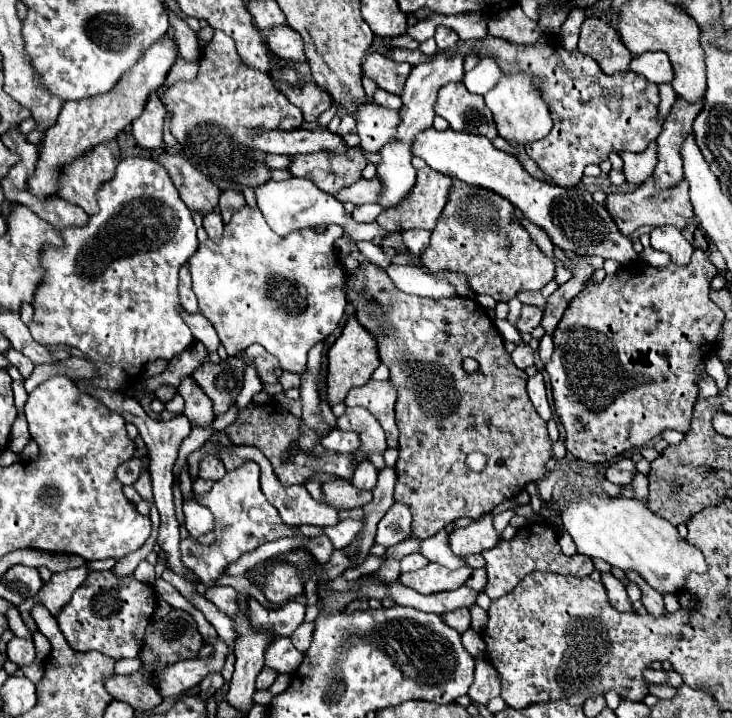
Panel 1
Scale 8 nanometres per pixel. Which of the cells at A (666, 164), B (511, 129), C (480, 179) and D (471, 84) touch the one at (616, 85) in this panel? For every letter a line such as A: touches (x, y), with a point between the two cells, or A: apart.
A: touches (661, 131)
B: touches (542, 99)
C: touches (566, 186)
D: touches (495, 62)

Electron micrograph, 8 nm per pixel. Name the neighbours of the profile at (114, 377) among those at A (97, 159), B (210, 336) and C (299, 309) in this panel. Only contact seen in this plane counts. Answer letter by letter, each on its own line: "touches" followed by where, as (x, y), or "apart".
A: touches (100, 188)
B: touches (185, 323)
C: touches (193, 253)

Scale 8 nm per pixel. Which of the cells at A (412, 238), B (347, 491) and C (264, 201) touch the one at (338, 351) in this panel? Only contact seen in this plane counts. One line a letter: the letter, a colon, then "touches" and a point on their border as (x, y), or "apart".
A: apart
B: apart
C: apart

